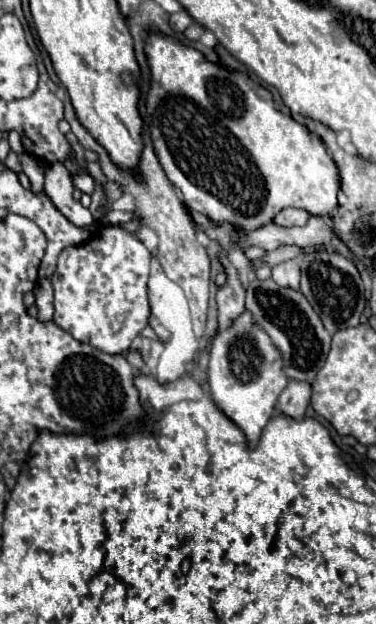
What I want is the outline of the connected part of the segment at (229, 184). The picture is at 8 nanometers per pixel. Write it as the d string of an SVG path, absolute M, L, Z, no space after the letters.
M155 32L149 34L145 54L147 54L149 66L151 66L151 90L147 94L147 112L151 116L149 126L151 126L151 138L153 138L153 144L155 144L155 152L157 152L157 158L159 158L167 178L181 190L183 202L191 210L207 216L213 224L229 224L231 228L241 230L245 234L273 222L273 218L279 214L281 208L303 208L311 216L327 216L327 214L333 212L333 208L337 206L337 194L339 194L339 170L337 170L337 164L327 154L325 146L303 124L297 124L291 116L285 116L279 110L275 110L269 90L265 90L263 86L253 82L247 74L229 72L227 68L223 68L219 64L207 62L203 58L203 54L197 52L195 48L183 46L175 38L167 38L163 34L155 34Z

